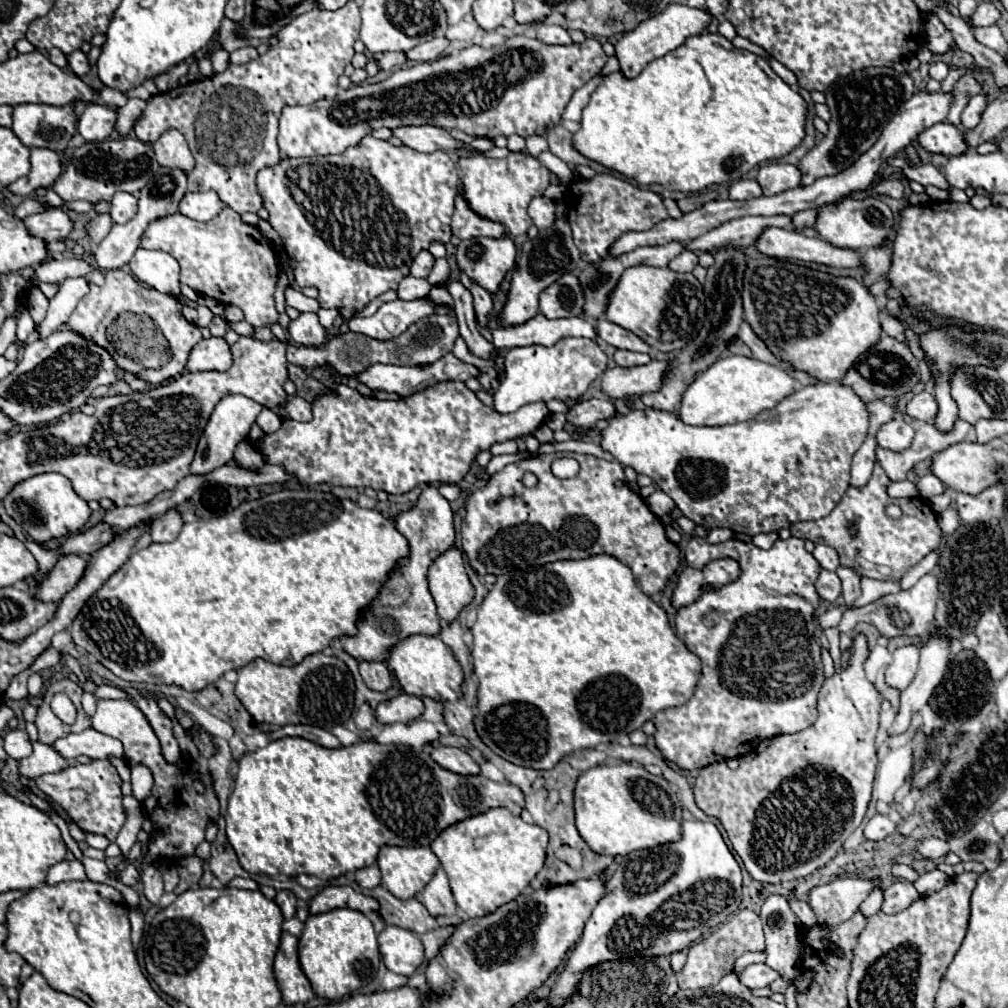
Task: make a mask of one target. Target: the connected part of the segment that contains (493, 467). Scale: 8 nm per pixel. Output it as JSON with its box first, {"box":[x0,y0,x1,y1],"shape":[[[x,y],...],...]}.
{"box":[486,453,528,475],"shape":[[[512,453],[512,455],[496,455],[496,457],[492,457],[490,459],[490,463],[488,463],[488,467],[486,467],[486,473],[488,475],[494,475],[494,473],[498,473],[504,465],[508,465],[508,463],[514,463],[514,461],[520,461],[520,459],[526,459],[528,457],[528,453]]]}

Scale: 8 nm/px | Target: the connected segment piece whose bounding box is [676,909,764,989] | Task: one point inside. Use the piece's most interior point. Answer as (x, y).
(708, 961)

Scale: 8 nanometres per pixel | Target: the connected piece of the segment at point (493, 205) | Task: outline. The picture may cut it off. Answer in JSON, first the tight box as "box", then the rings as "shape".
{"box":[458,153,552,235],"shape":[[[510,153],[506,159],[486,159],[486,157],[470,157],[458,161],[458,171],[462,179],[462,193],[470,207],[492,221],[502,223],[512,235],[524,235],[532,225],[530,215],[526,213],[528,203],[542,195],[550,185],[552,173],[534,157],[522,153]]]}

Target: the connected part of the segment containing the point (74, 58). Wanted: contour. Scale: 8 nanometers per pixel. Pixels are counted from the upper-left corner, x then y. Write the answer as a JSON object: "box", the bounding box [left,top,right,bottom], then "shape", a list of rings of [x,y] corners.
{"box":[68,51,92,77],"shape":[[[82,51],[70,53],[70,55],[68,55],[68,63],[70,63],[70,69],[72,69],[78,77],[86,75],[86,73],[92,69],[92,67],[90,67],[90,61],[88,61],[88,55],[84,55]]]}

